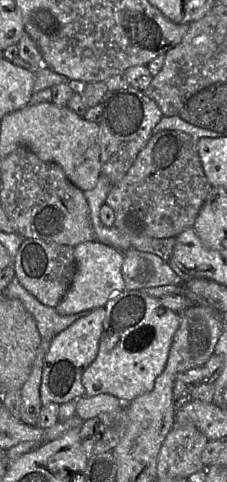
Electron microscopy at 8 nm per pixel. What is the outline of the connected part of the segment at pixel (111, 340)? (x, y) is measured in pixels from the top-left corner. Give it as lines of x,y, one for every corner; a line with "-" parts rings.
124,290
105,305
105,319
95,360
82,374
84,397
111,394
131,402
150,392
167,363
173,336
180,324
180,314
165,308
160,299
140,290

